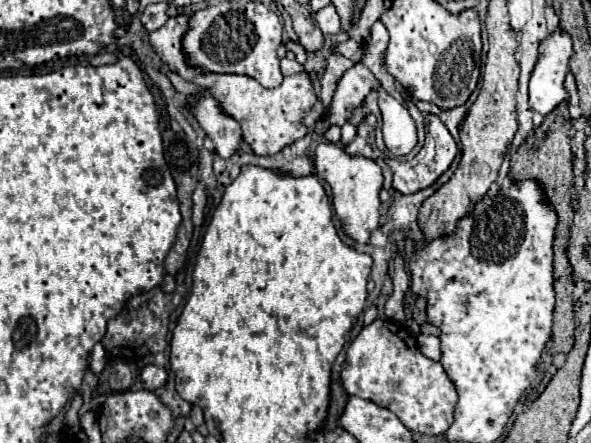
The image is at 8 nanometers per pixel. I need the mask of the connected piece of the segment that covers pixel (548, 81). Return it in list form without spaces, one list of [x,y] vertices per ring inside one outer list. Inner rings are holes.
[[[560,29],[542,41],[540,57],[530,77],[530,107],[536,113],[546,117],[566,99],[564,77],[570,55],[572,41]]]

